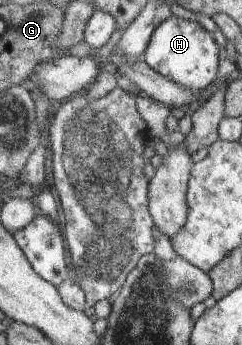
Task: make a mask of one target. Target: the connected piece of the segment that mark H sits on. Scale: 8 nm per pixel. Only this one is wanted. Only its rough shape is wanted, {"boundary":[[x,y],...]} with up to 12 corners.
{"boundary":[[172,16],[142,58],[193,92],[218,84],[220,46],[199,21]]}

